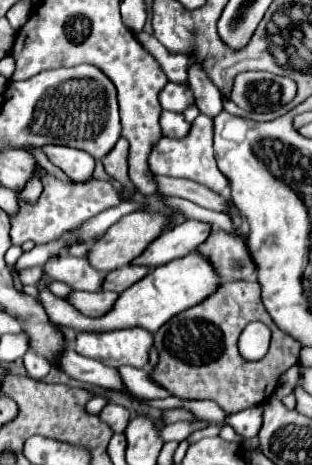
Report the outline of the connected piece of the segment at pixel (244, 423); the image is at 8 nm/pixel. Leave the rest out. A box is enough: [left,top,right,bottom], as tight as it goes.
[227,405,263,439]

